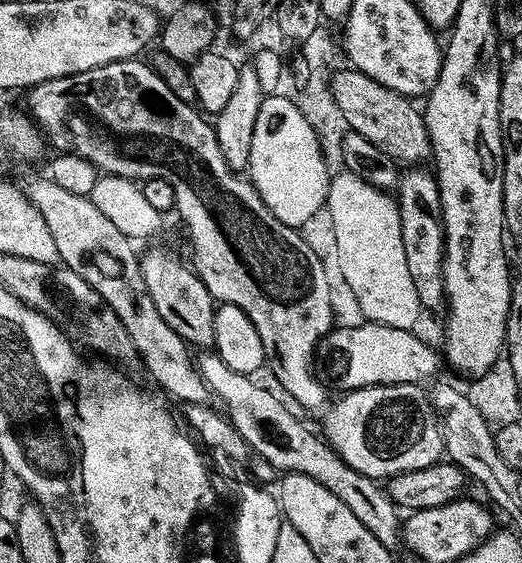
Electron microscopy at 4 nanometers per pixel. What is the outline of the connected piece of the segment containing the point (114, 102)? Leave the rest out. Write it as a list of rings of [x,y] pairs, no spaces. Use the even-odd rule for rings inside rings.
[[[142,59],[108,63],[99,69],[82,73],[78,77],[45,81],[31,87],[25,97],[26,105],[30,108],[28,110],[29,116],[34,124],[42,130],[42,136],[46,138],[47,142],[53,148],[54,145],[58,148],[56,150],[67,149],[73,151],[77,157],[88,159],[88,163],[92,163],[99,171],[105,171],[111,177],[121,177],[125,173],[125,176],[129,177],[130,180],[139,183],[159,177],[174,188],[174,209],[176,214],[178,213],[179,219],[186,224],[186,237],[190,240],[190,253],[194,256],[194,262],[192,262],[194,272],[202,280],[204,287],[208,287],[208,291],[214,296],[215,302],[223,305],[234,304],[236,307],[240,307],[240,310],[244,311],[245,315],[248,315],[248,319],[255,324],[260,340],[264,345],[269,368],[274,368],[274,377],[282,384],[283,390],[281,389],[281,392],[291,402],[299,401],[306,409],[320,408],[319,410],[321,410],[327,404],[326,389],[314,378],[314,373],[310,370],[310,349],[317,350],[321,346],[323,339],[326,338],[327,333],[335,328],[336,325],[333,319],[332,304],[329,298],[327,277],[324,276],[324,268],[321,267],[320,259],[316,257],[316,252],[302,238],[301,232],[295,226],[280,223],[280,219],[276,219],[276,215],[272,215],[272,211],[268,211],[264,199],[260,199],[260,195],[254,190],[253,184],[245,176],[239,175],[235,170],[231,169],[220,151],[220,143],[214,134],[213,124],[193,104],[181,102],[165,85],[164,79],[153,70],[149,63]]]

